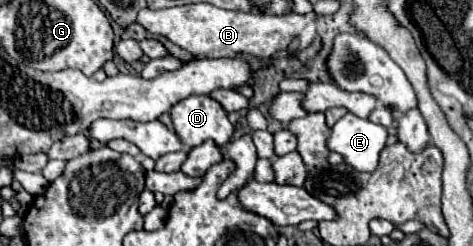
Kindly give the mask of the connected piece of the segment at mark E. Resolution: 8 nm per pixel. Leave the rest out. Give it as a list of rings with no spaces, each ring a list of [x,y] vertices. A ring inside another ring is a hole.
[[[346,113],[330,129],[328,149],[340,153],[344,163],[360,173],[372,173],[378,165],[380,151],[386,147],[388,129],[368,119]]]

